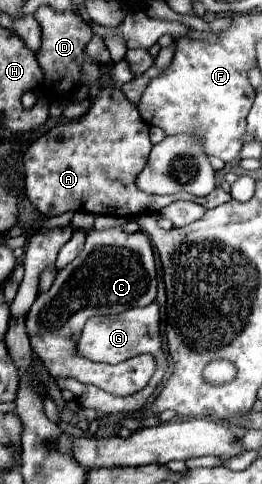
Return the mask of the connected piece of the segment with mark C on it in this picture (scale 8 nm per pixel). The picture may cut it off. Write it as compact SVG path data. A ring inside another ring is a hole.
M123 225L109 229L91 229L87 233L85 249L61 271L49 291L39 293L31 305L25 327L31 341L31 349L37 359L47 367L53 379L73 377L81 383L91 383L107 389L115 395L131 395L143 389L155 373L155 357L139 355L129 361L109 365L97 363L81 357L77 351L77 341L81 337L83 325L95 315L113 315L133 307L145 307L155 301L157 275L155 257L147 233L127 233Z

